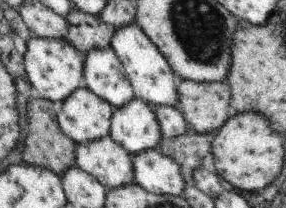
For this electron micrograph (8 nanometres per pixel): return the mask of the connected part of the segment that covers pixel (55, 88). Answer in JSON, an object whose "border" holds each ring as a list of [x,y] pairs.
{"border":[[[35,36],[26,42],[26,52],[23,54],[26,76],[31,81],[33,89],[42,98],[59,104],[77,88],[83,86],[85,54],[77,50],[68,38],[53,38]]]}

